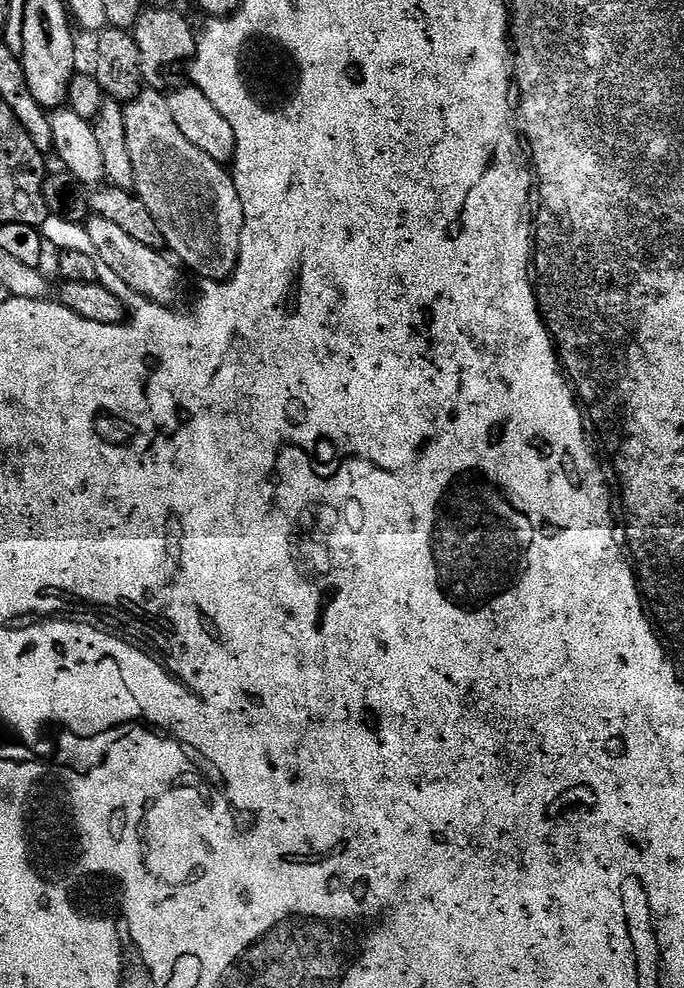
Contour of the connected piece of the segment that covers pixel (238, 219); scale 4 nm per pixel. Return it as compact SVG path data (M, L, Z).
M141 94L136 97L136 128L129 126L126 130L126 146L130 146L130 162L134 162L136 175L135 195L140 195L143 211L154 214L154 222L158 222L158 230L162 230L162 238L170 249L171 255L185 269L193 268L208 282L227 280L236 268L240 253L240 239L244 215L242 214L242 198L238 198L238 190L232 181L232 173L223 164L219 164L210 154L198 150L194 142L186 138L181 121L172 113L164 94Z

